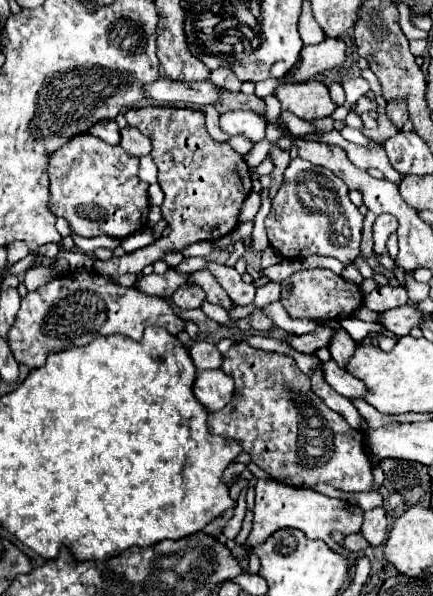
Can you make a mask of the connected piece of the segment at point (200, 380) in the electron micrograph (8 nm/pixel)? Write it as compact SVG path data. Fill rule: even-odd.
M205 370L197 374L193 390L209 412L217 412L233 400L233 378L221 370Z

